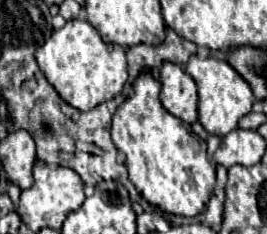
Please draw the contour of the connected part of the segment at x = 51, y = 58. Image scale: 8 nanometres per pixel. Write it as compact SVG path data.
M72 19L62 29L56 29L36 51L36 61L60 97L80 111L90 111L102 101L116 97L128 81L124 47L104 43L98 31L84 19Z

